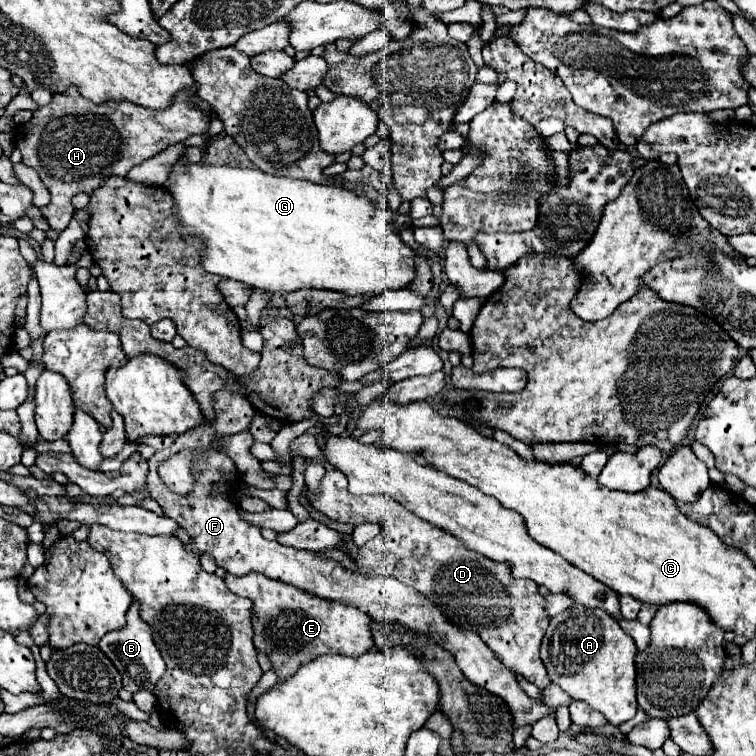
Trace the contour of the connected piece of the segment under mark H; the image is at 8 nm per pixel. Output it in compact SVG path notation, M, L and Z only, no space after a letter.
M70 88L66 94L54 94L52 102L38 108L30 122L16 126L14 130L14 144L22 152L22 162L34 168L50 192L50 204L40 208L42 216L48 220L50 228L56 232L66 230L72 220L72 196L78 192L92 194L108 176L126 176L130 168L154 158L156 154L164 152L168 146L186 140L192 134L206 134L210 126L208 114L200 112L198 108L188 106L188 92L180 92L172 106L166 110L150 110L130 102L106 102L94 104L82 96L78 96L76 88Z

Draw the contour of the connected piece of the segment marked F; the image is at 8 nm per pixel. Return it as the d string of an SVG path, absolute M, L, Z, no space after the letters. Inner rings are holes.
M226 386L222 392L214 394L214 410L216 410L216 420L212 424L204 422L202 426L180 434L176 438L174 446L170 446L162 452L156 452L148 460L150 462L148 492L162 506L164 514L168 518L172 518L174 522L178 522L180 528L184 528L188 532L188 536L190 536L190 542L186 544L188 552L194 552L194 556L198 556L198 558L204 554L212 556L216 566L224 568L228 574L234 574L234 576L246 576L250 572L260 572L268 578L282 580L286 584L294 584L300 590L322 596L326 600L336 600L342 604L356 606L358 610L374 616L376 622L380 622L380 624L396 620L396 622L404 624L406 628L430 632L434 642L438 642L442 648L446 648L448 652L452 652L456 656L462 674L472 684L476 684L476 686L488 690L490 694L498 696L500 700L504 700L504 704L508 706L508 712L512 716L514 728L532 726L544 716L556 718L556 712L552 708L548 708L544 702L538 702L538 700L532 700L526 696L526 692L516 682L516 676L490 652L490 648L480 640L480 636L476 632L464 632L464 630L456 628L454 624L450 624L446 620L446 616L442 616L442 612L438 608L434 608L414 588L410 588L394 578L366 576L360 572L346 570L338 562L324 558L318 552L300 550L300 548L286 548L286 546L278 544L276 540L270 542L270 540L262 538L260 528L246 524L240 518L238 504L220 496L222 492L228 492L234 486L238 486L240 478L236 474L234 462L222 452L212 452L210 442L212 442L212 436L218 436L218 434L236 434L236 432L248 430L256 410L252 408L252 404L246 400L244 394L232 394L230 386ZM182 450L200 450L202 452L202 466L194 468L194 490L188 494L176 494L176 492L168 490L168 486L160 480L158 475L160 463Z

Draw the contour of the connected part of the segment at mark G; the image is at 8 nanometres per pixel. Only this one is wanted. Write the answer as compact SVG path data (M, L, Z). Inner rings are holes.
M180 158L174 166L172 172L166 180L166 190L170 190L170 194L176 200L176 218L180 220L182 228L188 234L200 234L206 242L204 248L204 260L202 266L206 272L210 274L218 274L222 278L230 278L230 280L238 280L244 282L252 288L262 288L266 292L272 294L280 294L280 292L296 292L302 288L320 288L320 290L334 290L334 292L342 292L348 296L380 296L384 292L392 292L392 290L402 290L408 288L412 284L412 280L416 278L416 252L400 238L400 230L404 224L404 216L400 212L394 212L390 208L378 208L374 206L366 196L358 196L352 190L346 188L338 188L338 186L326 186L326 184L314 184L314 182L304 182L304 180L294 180L294 178L280 178L280 176L270 176L264 174L256 168L230 168L230 166L206 166L206 164L190 164L186 158Z

